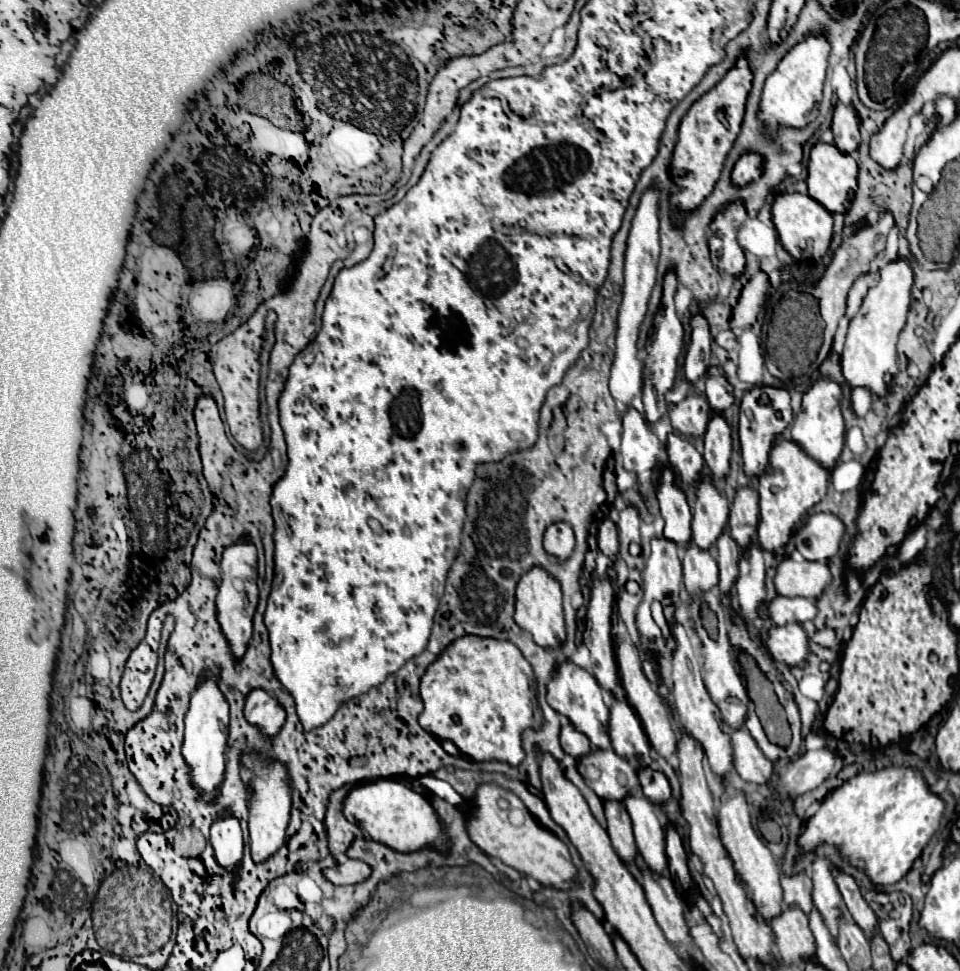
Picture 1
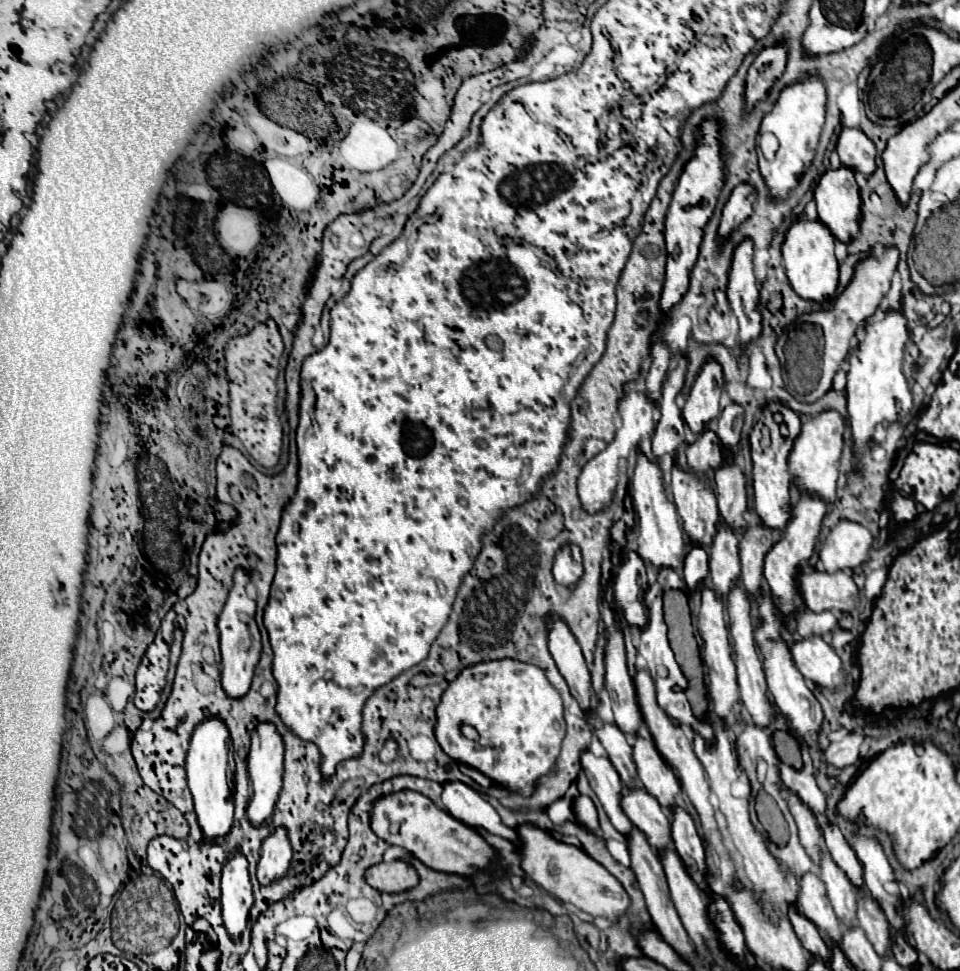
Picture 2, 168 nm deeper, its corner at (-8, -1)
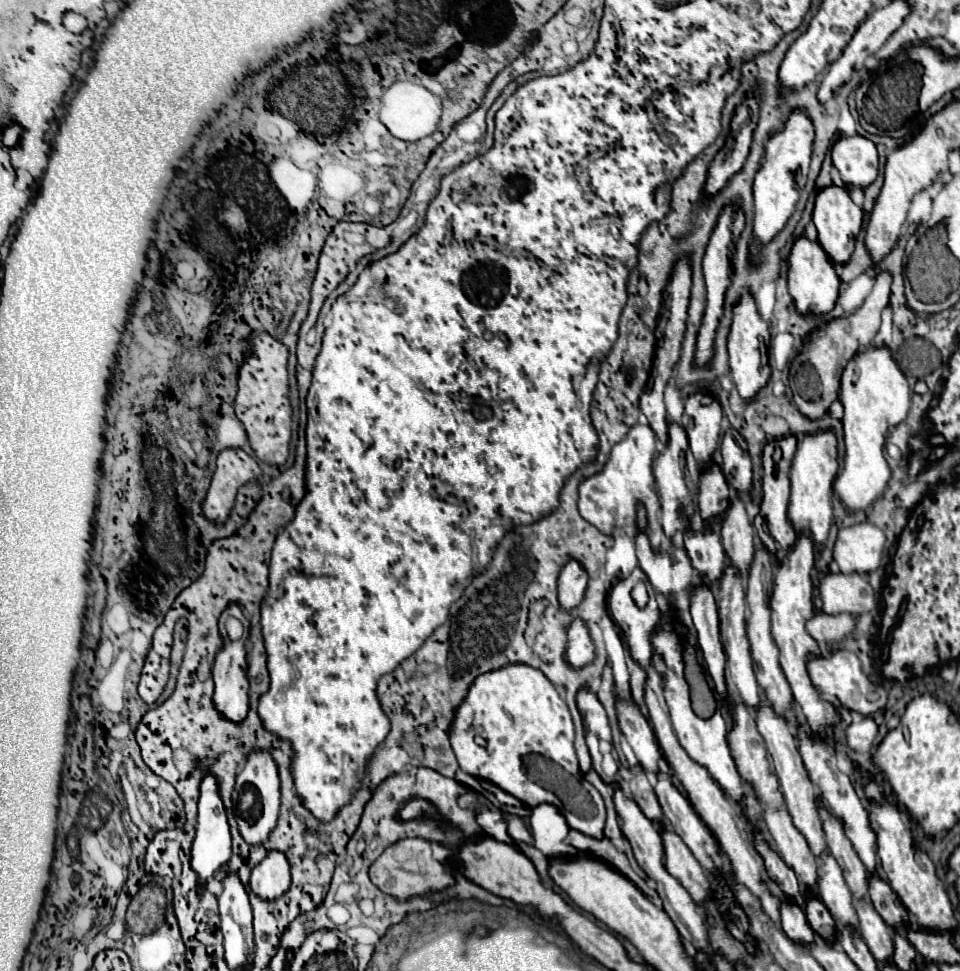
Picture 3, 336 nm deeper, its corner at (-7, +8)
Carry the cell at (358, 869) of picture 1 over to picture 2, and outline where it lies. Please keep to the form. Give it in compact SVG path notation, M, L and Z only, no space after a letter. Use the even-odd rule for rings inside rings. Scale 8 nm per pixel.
M379 862L365 870L365 882L379 892L403 892L417 884L417 874L409 862Z

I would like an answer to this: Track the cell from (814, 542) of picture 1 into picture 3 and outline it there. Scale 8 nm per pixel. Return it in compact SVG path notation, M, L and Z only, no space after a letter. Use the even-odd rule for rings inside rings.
M872 523L840 529L834 545L834 561L842 573L870 573L882 565L884 531Z

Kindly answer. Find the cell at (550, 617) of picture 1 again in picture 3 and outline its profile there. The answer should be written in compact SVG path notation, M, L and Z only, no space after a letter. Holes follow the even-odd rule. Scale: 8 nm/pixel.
M578 693L576 697L578 701L578 709L582 713L584 719L584 729L586 729L586 743L592 755L592 763L598 775L602 775L602 755L598 753L598 743L600 739L606 739L612 743L612 735L610 735L610 725L608 725L608 717L604 707L600 705L598 697L594 693Z

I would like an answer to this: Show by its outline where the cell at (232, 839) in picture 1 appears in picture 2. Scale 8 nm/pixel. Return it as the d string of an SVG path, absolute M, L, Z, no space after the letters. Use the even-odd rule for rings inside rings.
M237 850L227 858L221 876L221 914L233 940L237 940L245 930L249 908L253 906L253 890L247 866L247 858Z

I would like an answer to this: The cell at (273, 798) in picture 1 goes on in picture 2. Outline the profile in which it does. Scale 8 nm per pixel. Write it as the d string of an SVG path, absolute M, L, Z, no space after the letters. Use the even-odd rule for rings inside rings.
M275 828L261 844L261 858L257 862L257 880L269 884L287 874L291 862L291 844L287 828Z

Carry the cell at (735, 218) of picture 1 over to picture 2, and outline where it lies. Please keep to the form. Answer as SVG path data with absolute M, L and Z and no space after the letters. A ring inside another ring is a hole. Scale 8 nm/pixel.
M751 238L741 240L731 258L727 298L731 310L739 320L739 340L741 348L761 334L761 314L759 314L759 290L757 278L753 274L753 242Z

